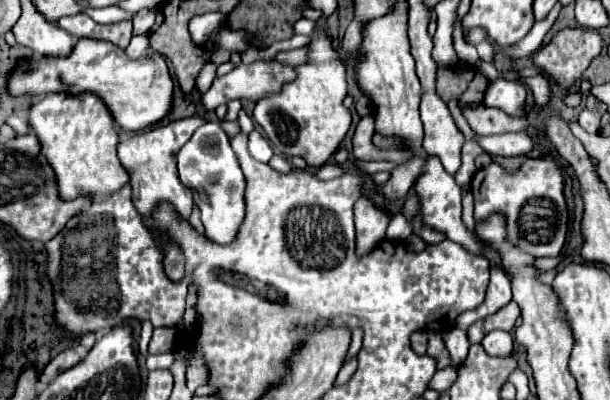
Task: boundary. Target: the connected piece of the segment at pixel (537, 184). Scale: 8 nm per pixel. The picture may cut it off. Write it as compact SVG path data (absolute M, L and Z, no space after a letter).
M526 158L522 166L514 172L504 170L500 164L490 164L488 168L478 170L472 176L470 190L474 194L474 218L482 220L490 216L492 212L502 212L506 214L508 220L508 238L514 242L518 248L526 250L528 254L540 258L540 256L558 256L566 244L566 234L568 234L568 206L566 206L566 196L564 196L564 176L562 168L552 160L552 158Z

